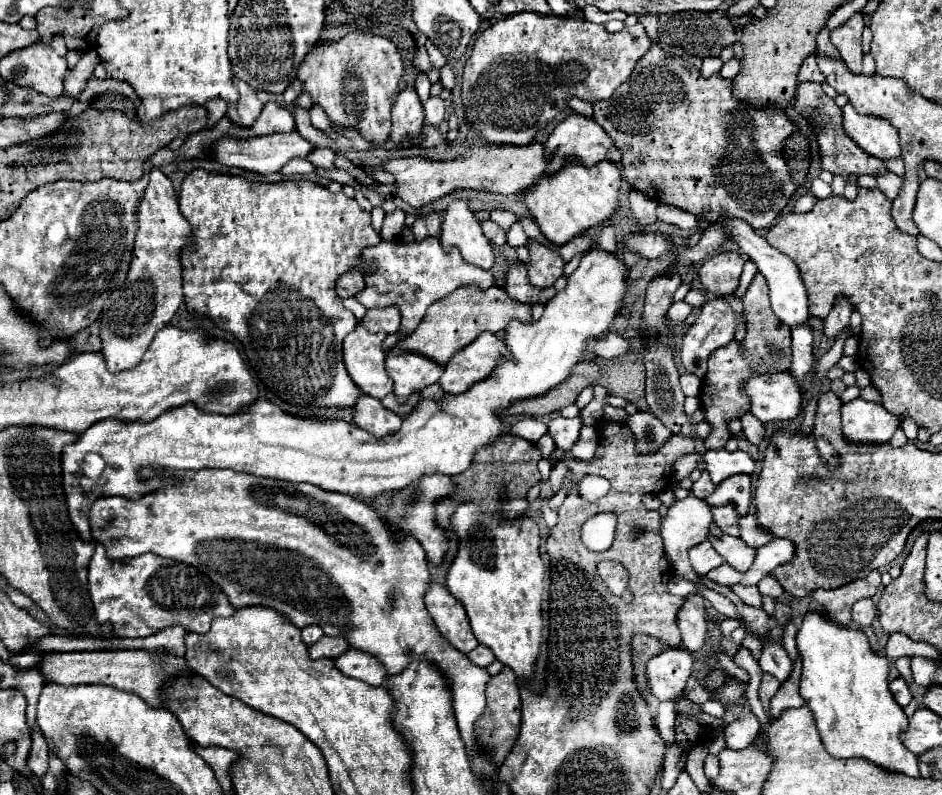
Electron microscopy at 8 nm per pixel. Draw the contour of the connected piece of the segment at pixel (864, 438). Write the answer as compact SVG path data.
M861 397L841 405L841 433L851 443L889 443L889 439L893 437L899 423L901 423L901 419L891 415L885 407L863 401Z

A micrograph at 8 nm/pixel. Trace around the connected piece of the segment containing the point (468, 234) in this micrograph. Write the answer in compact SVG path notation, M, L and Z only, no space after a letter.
M453 201L443 215L441 245L445 251L457 247L461 257L481 269L491 269L495 263L493 247L485 239L479 221L465 201Z

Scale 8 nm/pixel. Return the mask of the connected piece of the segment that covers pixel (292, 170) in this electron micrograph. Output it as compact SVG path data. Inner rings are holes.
M293 159L287 163L287 175L295 175L295 173L313 173L315 167L307 161L307 159Z

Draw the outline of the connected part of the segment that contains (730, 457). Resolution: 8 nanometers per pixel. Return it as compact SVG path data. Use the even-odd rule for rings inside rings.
M727 449L705 451L703 461L705 461L705 469L709 471L711 481L715 485L719 485L723 479L727 479L731 475L737 475L737 473L753 475L753 471L755 471L755 461L743 451L735 451L735 453L729 453Z

